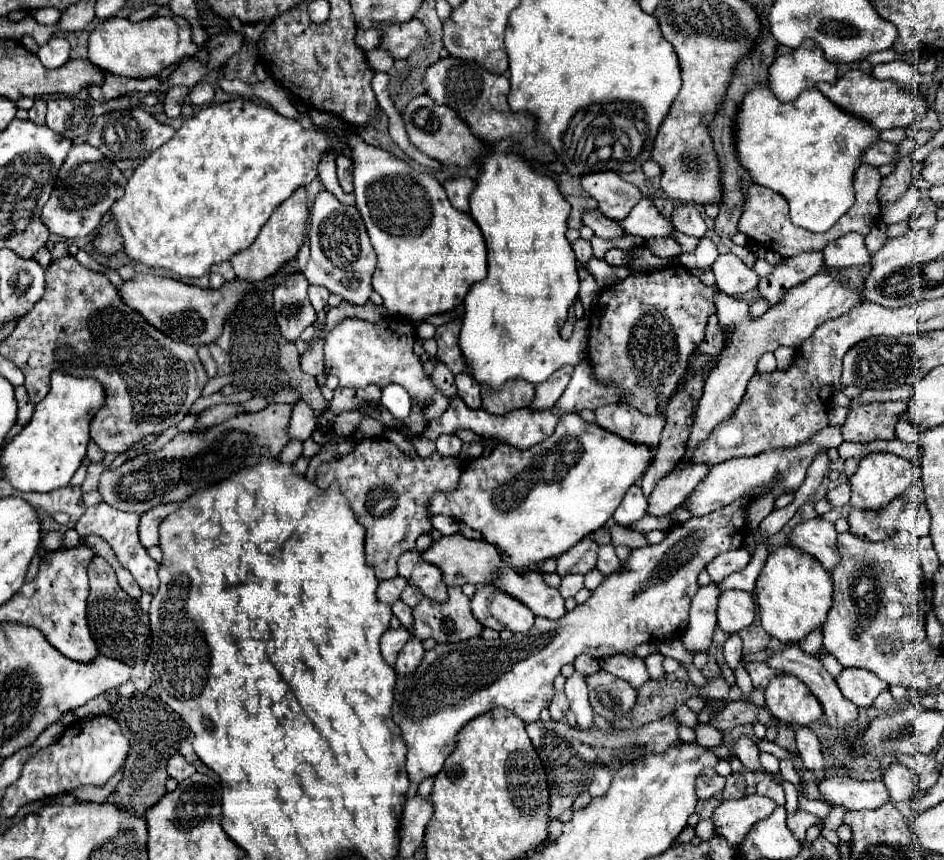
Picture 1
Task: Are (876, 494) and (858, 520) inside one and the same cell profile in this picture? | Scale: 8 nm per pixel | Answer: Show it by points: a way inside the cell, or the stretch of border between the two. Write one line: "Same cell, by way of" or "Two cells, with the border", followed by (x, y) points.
Two cells, with the border (853, 508), (862, 509), (865, 511), (880, 511), (887, 507), (887, 505), (890, 505), (891, 501), (894, 501), (899, 497), (903, 498)

